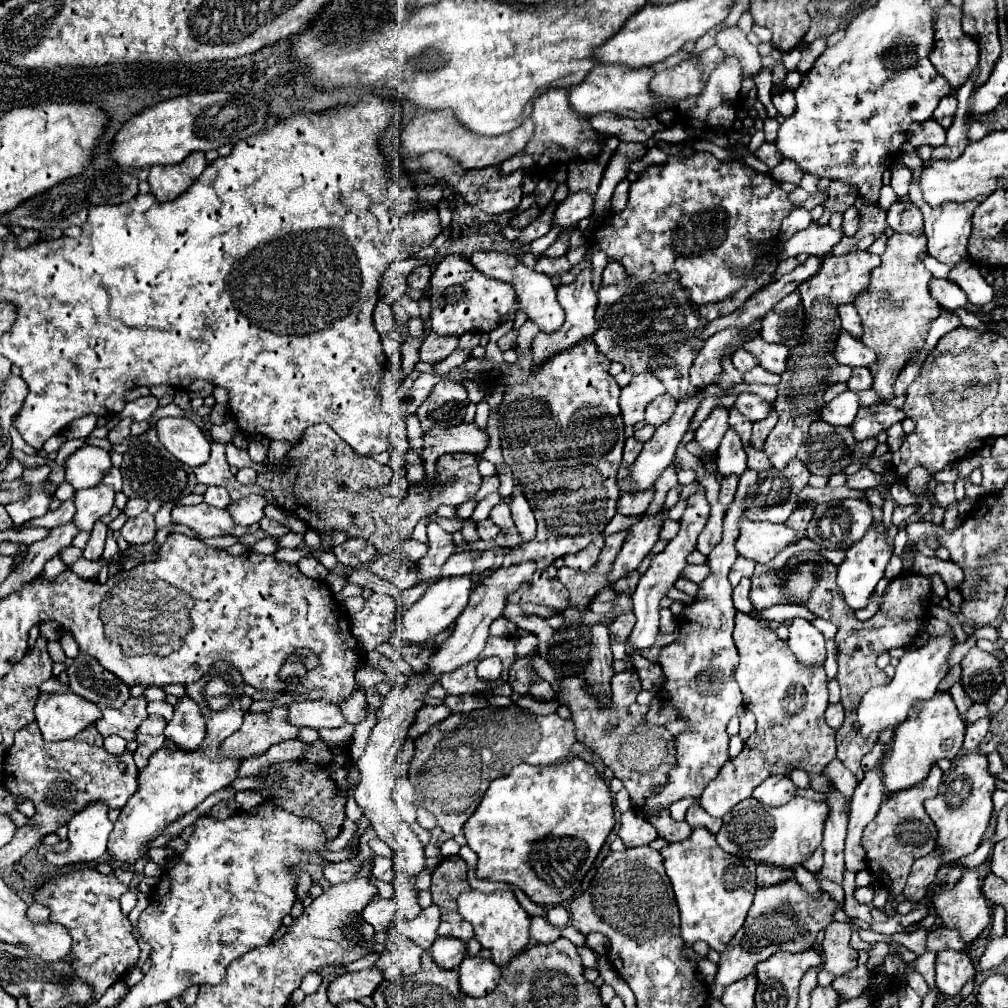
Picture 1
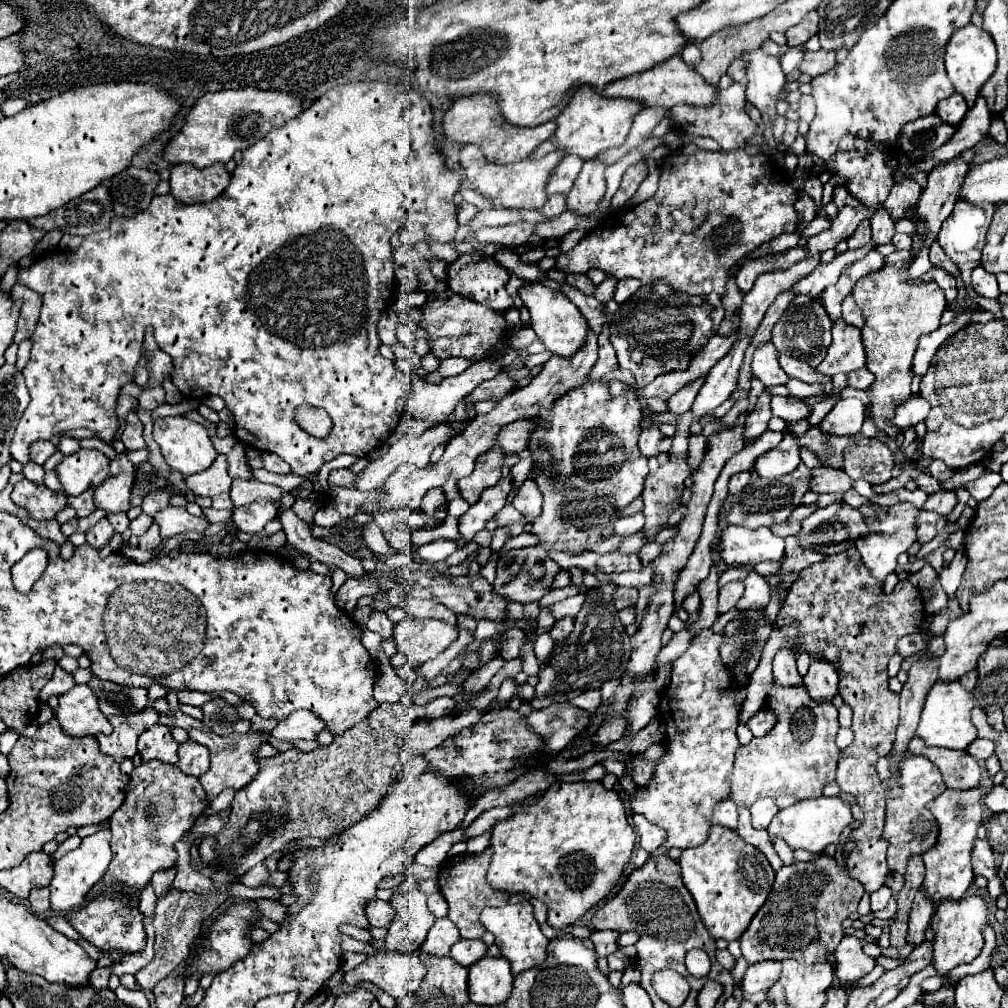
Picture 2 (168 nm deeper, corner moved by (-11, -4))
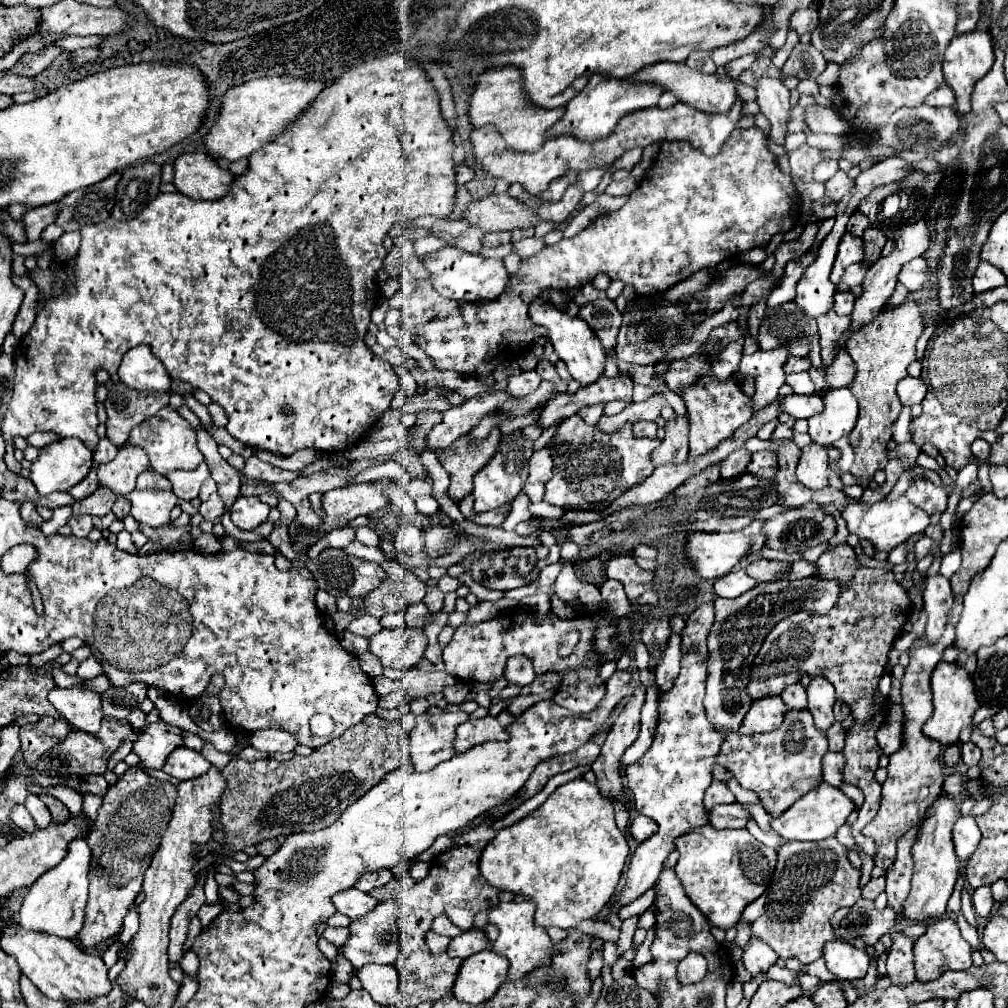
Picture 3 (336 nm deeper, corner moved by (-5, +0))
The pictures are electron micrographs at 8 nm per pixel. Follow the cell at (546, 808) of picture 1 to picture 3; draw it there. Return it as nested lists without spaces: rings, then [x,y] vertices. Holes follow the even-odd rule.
[[[577,778],[559,786],[543,806],[527,814],[523,820],[499,830],[497,836],[485,846],[479,860],[479,870],[491,886],[529,896],[537,904],[537,926],[559,926],[563,930],[569,930],[575,928],[577,922],[595,918],[603,910],[603,906],[615,894],[627,854],[627,838],[615,824],[613,804],[599,792],[597,786],[589,784],[583,778]]]

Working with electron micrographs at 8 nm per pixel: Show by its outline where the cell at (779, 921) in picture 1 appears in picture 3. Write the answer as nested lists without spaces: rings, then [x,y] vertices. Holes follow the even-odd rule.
[[[835,836],[819,840],[819,842],[787,842],[779,850],[777,868],[773,872],[771,884],[767,890],[753,902],[745,912],[741,914],[741,922],[751,926],[751,932],[755,938],[769,944],[777,956],[781,958],[797,958],[803,964],[815,962],[823,956],[825,942],[833,940],[833,928],[831,928],[831,916],[843,908],[853,906],[861,898],[859,890],[859,878],[861,870],[853,868],[847,860],[847,848],[835,840]]]

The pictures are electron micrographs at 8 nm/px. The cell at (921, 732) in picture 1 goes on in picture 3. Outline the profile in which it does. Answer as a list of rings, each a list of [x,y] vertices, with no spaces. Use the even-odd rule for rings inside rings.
[[[939,662],[931,674],[931,692],[933,692],[933,714],[923,726],[923,734],[931,740],[937,740],[943,746],[951,746],[959,742],[959,734],[963,728],[971,726],[973,714],[979,708],[977,694],[971,682],[971,676],[959,668],[957,664],[949,662]]]

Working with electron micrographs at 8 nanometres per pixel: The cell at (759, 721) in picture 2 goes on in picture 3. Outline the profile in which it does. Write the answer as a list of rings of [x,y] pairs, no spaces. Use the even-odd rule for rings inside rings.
[[[765,696],[751,704],[749,712],[745,714],[741,722],[743,734],[755,734],[755,732],[769,732],[771,728],[777,728],[787,712],[787,706],[779,696]]]

